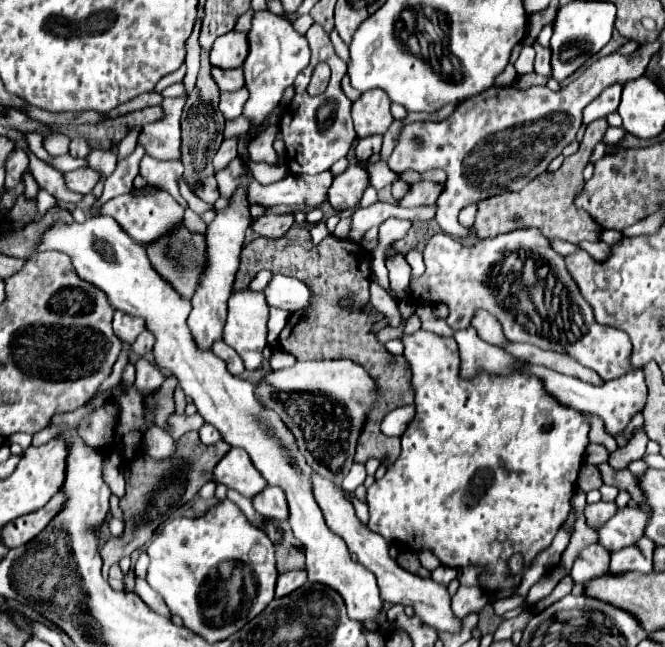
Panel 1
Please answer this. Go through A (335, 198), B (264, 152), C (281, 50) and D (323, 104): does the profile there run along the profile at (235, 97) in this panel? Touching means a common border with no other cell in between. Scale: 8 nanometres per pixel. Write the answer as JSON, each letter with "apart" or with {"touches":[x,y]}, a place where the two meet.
{"A":"apart","B":"apart","C":{"touches":[245,101]},"D":"apart"}

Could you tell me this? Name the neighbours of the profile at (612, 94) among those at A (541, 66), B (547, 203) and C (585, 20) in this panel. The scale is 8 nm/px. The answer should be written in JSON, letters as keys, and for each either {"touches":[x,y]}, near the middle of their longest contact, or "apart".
{"A":"apart","B":{"touches":[597,119]},"C":"apart"}

